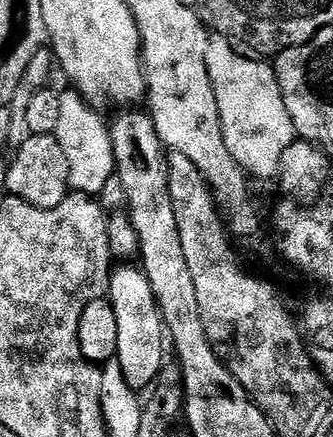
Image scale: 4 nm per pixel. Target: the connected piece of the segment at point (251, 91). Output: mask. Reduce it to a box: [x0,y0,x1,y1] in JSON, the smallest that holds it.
[207,37,297,179]

